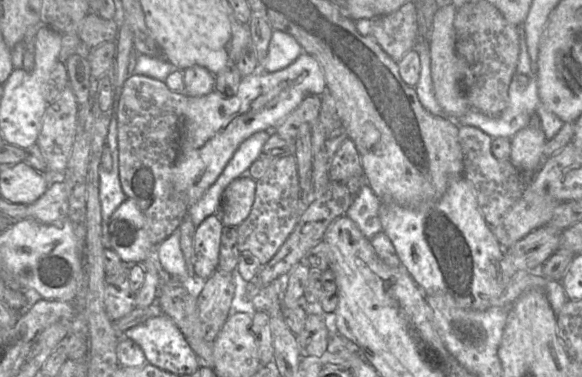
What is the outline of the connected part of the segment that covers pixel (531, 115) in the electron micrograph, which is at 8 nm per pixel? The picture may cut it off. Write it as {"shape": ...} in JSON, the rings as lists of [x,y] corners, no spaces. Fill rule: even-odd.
{"shape":[[[523,25],[519,27],[519,59],[516,67],[516,71],[512,77],[511,83],[508,89],[508,105],[506,109],[499,116],[488,116],[482,112],[474,109],[469,109],[463,116],[461,116],[456,122],[458,125],[474,126],[492,138],[495,137],[512,137],[522,128],[529,126],[532,122],[539,122],[540,127],[544,131],[547,141],[551,140],[562,128],[563,122],[557,115],[550,112],[542,103],[538,94],[538,82],[537,74],[531,71],[530,57],[528,54],[526,36]],[[524,74],[527,77],[527,86],[519,86],[518,77]]]}

